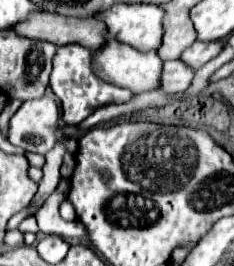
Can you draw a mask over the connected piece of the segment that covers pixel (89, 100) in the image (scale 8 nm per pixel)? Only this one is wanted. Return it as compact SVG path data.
M76 43L62 45L56 51L54 69L50 75L50 87L56 93L56 97L62 101L62 119L66 125L76 127L82 123L88 115L92 115L98 107L108 103L128 103L132 99L132 91L104 83L94 71L92 71L92 51L88 47L80 47Z

